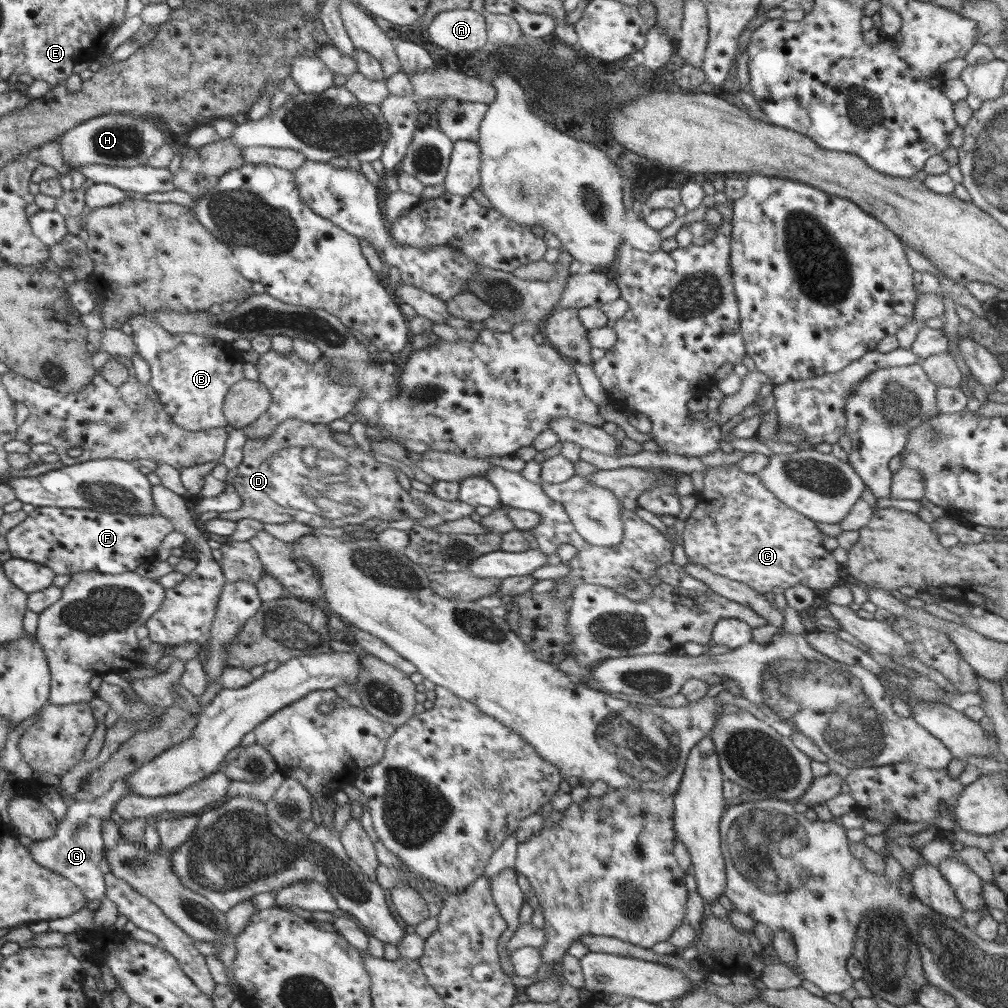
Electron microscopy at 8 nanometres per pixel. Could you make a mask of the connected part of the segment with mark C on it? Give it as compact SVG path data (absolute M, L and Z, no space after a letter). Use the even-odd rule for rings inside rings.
M719 465L712 467L704 475L704 488L702 491L695 493L698 504L696 504L696 508L690 517L685 520L686 528L684 528L684 532L682 532L682 540L684 541L683 547L684 552L688 558L688 562L690 564L698 564L698 566L702 566L702 568L706 568L706 570L712 574L716 574L716 576L722 576L724 578L728 578L730 580L734 580L754 589L754 591L762 593L763 595L766 592L772 592L774 594L782 594L790 587L798 586L806 586L808 588L812 588L815 590L826 590L831 589L833 586L837 586L841 583L840 576L842 574L841 568L836 560L832 557L830 551L826 550L822 545L822 540L825 535L818 530L816 524L810 520L810 518L803 516L800 512L789 508L784 504L784 501L778 500L772 492L768 491L767 488L761 483L759 476L756 474L746 473L736 465Z

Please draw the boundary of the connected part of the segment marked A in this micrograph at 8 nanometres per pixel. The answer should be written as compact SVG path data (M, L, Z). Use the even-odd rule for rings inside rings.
M473 9L440 12L427 26L431 41L452 54L488 48L483 13Z

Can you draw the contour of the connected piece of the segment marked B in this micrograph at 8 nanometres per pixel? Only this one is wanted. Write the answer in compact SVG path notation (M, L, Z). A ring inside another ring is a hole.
M148 315L130 317L128 322L138 356L150 365L149 385L157 391L164 410L170 413L172 420L194 432L228 427L223 404L230 387L245 378L241 351L229 342L212 337L192 333L170 334Z

